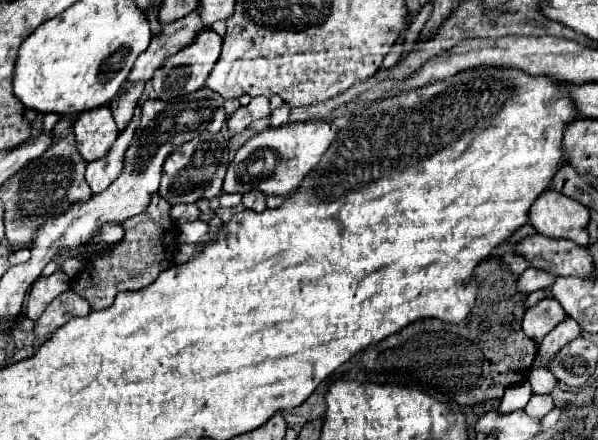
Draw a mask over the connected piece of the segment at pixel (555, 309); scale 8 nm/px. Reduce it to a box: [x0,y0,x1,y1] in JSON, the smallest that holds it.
[522,297,566,343]

